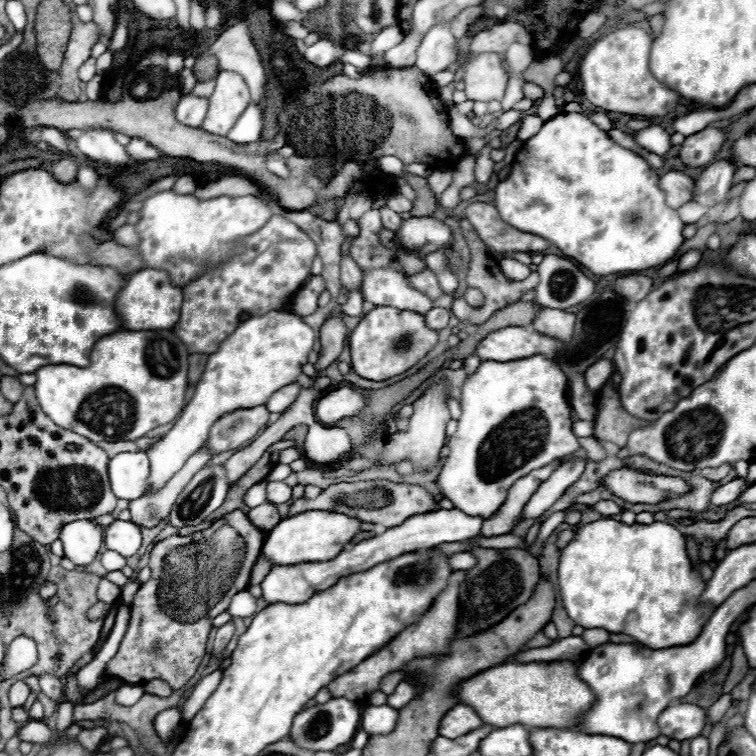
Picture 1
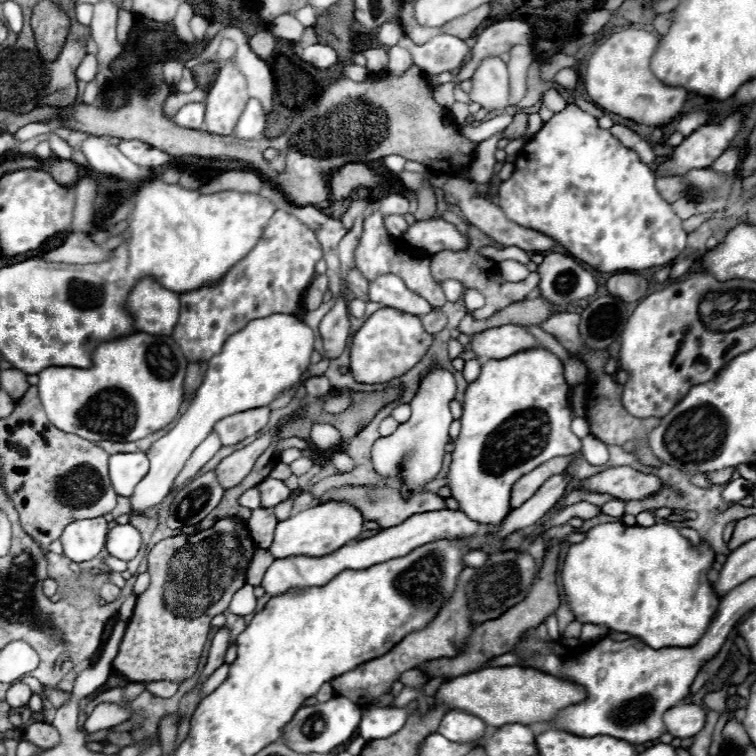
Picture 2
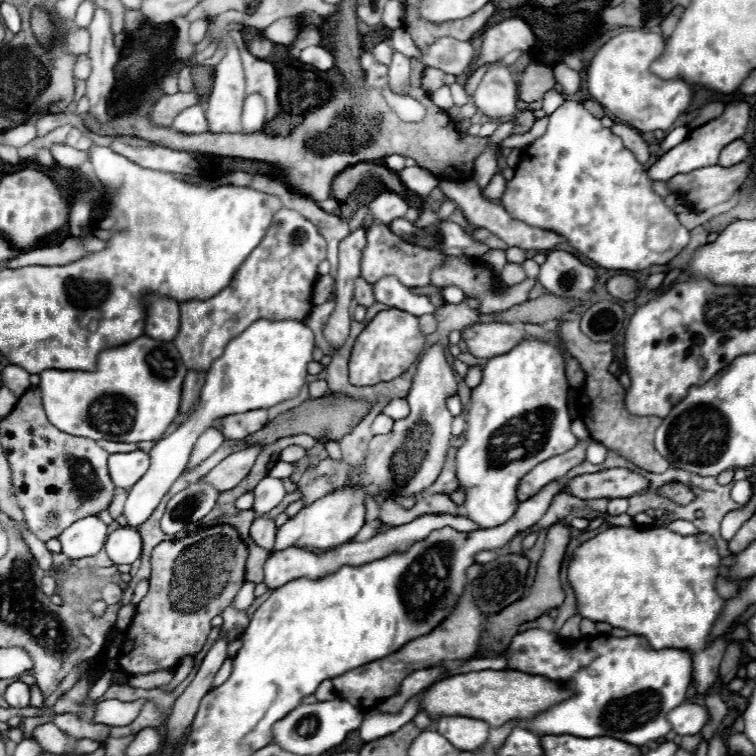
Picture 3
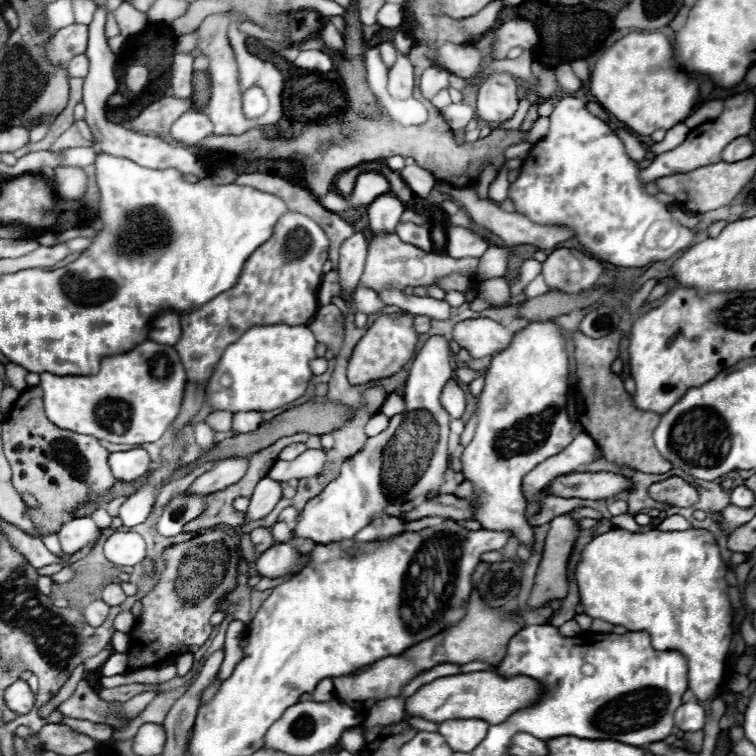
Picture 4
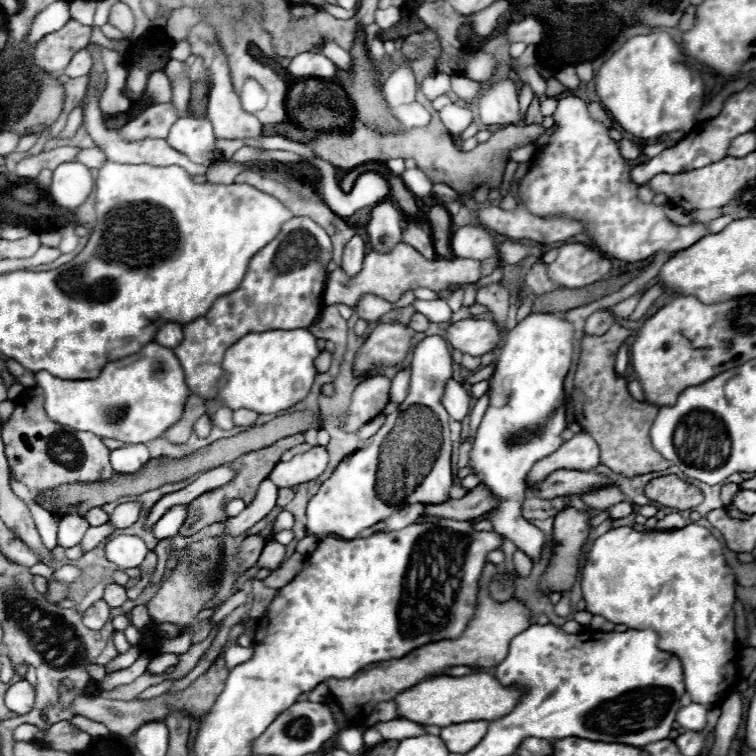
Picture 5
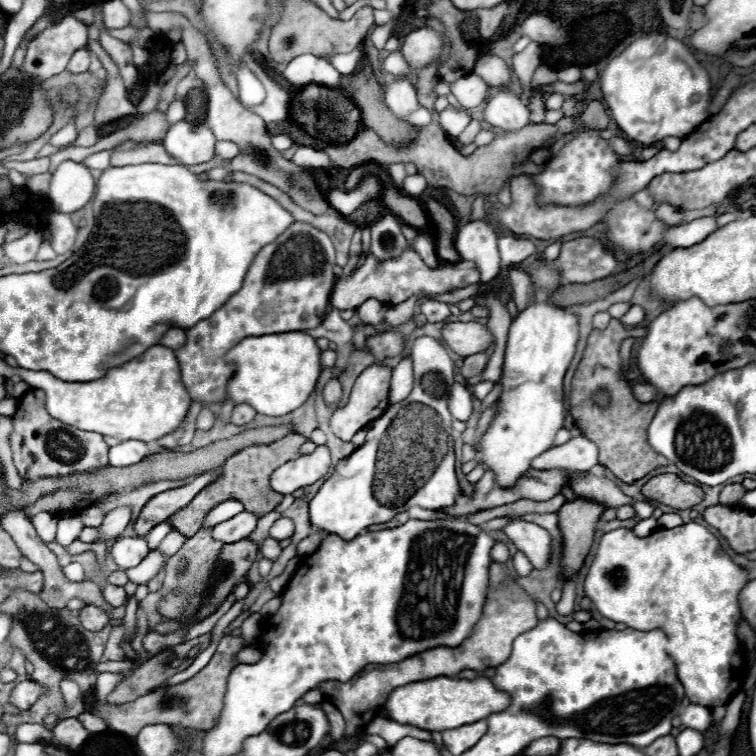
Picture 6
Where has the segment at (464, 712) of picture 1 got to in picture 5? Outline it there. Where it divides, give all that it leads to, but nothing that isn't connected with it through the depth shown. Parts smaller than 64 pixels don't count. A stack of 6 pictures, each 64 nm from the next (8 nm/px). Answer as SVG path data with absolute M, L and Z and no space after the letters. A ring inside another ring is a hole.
M474 720L474 722L460 722L452 726L444 726L440 730L440 738L444 740L446 748L456 754L466 754L476 746L488 730L486 720Z

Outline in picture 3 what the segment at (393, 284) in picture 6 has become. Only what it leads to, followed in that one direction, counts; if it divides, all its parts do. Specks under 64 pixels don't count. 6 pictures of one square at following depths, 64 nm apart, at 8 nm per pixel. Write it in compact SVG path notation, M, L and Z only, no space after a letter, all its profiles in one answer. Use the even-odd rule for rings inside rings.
M372 220L372 224L366 230L366 248L362 252L360 262L360 276L368 284L376 284L382 276L396 276L404 286L408 288L424 288L430 284L430 274L436 264L442 262L442 252L438 250L424 250L418 246L412 246L404 242L400 236L392 234L388 226ZM330 274L320 276L316 280L316 286L312 288L312 306L320 306L320 304L328 302L332 292L334 292L334 278Z

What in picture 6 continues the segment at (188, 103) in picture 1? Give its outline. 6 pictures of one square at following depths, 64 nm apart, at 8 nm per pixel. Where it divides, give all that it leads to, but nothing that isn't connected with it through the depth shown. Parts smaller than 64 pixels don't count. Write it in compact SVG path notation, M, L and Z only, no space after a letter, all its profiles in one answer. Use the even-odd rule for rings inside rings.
M180 120L168 130L162 142L164 148L184 164L202 164L214 158L216 138L208 124Z

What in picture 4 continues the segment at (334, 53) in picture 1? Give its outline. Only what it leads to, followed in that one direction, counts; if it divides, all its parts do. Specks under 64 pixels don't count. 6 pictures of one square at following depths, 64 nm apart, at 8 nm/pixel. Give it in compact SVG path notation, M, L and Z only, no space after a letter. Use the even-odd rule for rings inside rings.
M302 50L292 64L296 68L318 70L318 72L330 72L332 70L332 58L330 58L330 54L326 54L322 50Z

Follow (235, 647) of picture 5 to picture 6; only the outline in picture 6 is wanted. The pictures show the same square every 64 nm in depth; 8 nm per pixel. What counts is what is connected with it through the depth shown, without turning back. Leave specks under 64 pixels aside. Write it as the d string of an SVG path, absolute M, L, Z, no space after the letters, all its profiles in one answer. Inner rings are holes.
M248 646L248 648L240 650L240 652L234 656L234 660L236 660L238 664L252 664L252 662L258 662L258 660L260 660L260 650Z

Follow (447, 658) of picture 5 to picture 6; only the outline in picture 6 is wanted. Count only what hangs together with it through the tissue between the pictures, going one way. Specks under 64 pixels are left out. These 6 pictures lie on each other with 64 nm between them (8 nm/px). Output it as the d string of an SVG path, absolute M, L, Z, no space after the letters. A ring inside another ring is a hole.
M492 562L490 564L490 586L488 586L488 596L486 596L486 604L482 610L482 618L474 626L472 636L466 638L460 646L454 646L454 648L436 646L436 648L424 650L420 654L414 654L414 656L410 656L402 662L394 662L394 664L368 664L348 682L338 682L338 680L322 682L320 688L324 692L324 698L330 704L334 704L346 720L344 736L362 732L366 728L366 724L376 716L378 708L388 700L388 696L398 686L406 686L406 684L436 678L436 676L456 676L464 668L486 670L486 668L496 668L498 664L502 664L510 656L514 638L538 624L536 604L532 602L532 598L514 580L508 580L508 586L502 588L500 582L504 578L506 578L506 574L502 572L500 564Z

